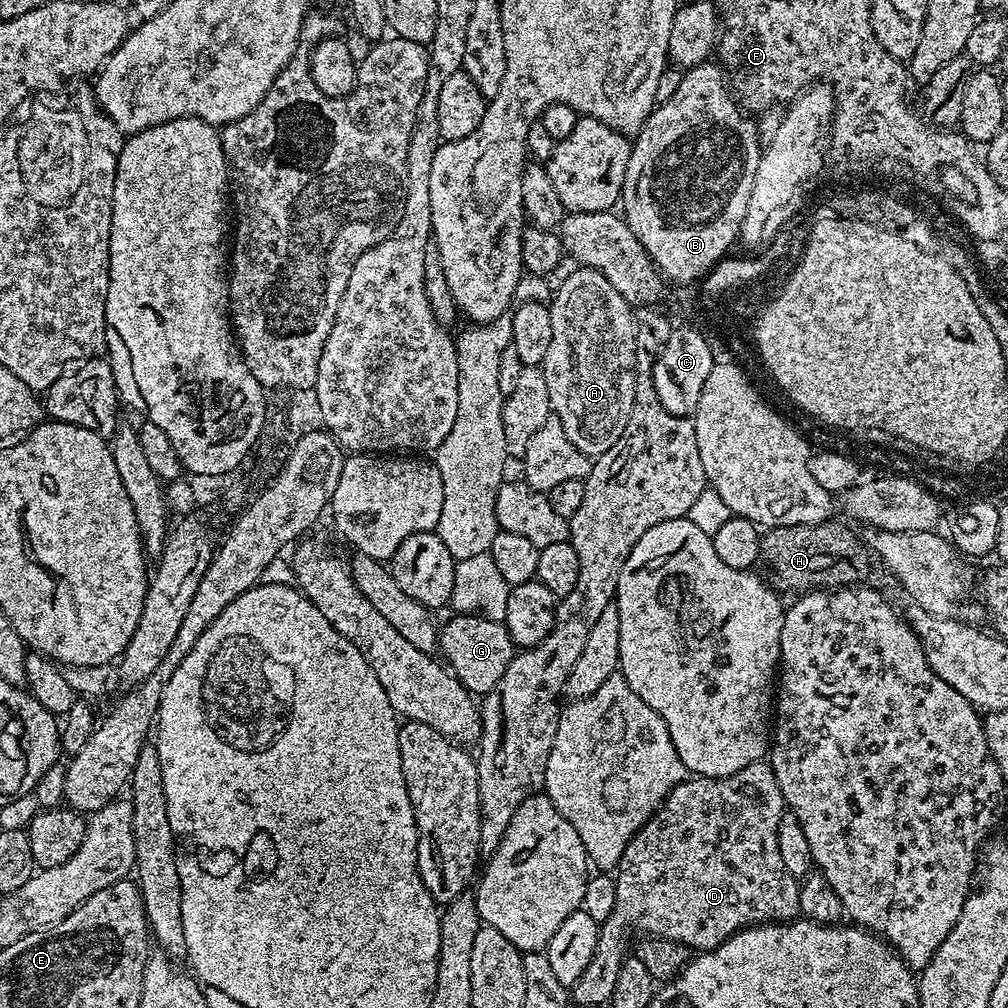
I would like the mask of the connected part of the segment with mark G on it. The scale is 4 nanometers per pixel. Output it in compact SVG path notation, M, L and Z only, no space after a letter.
M456 614L452 617L453 620L443 621L440 629L438 652L443 663L467 692L483 694L494 690L514 655L508 627L479 614Z

